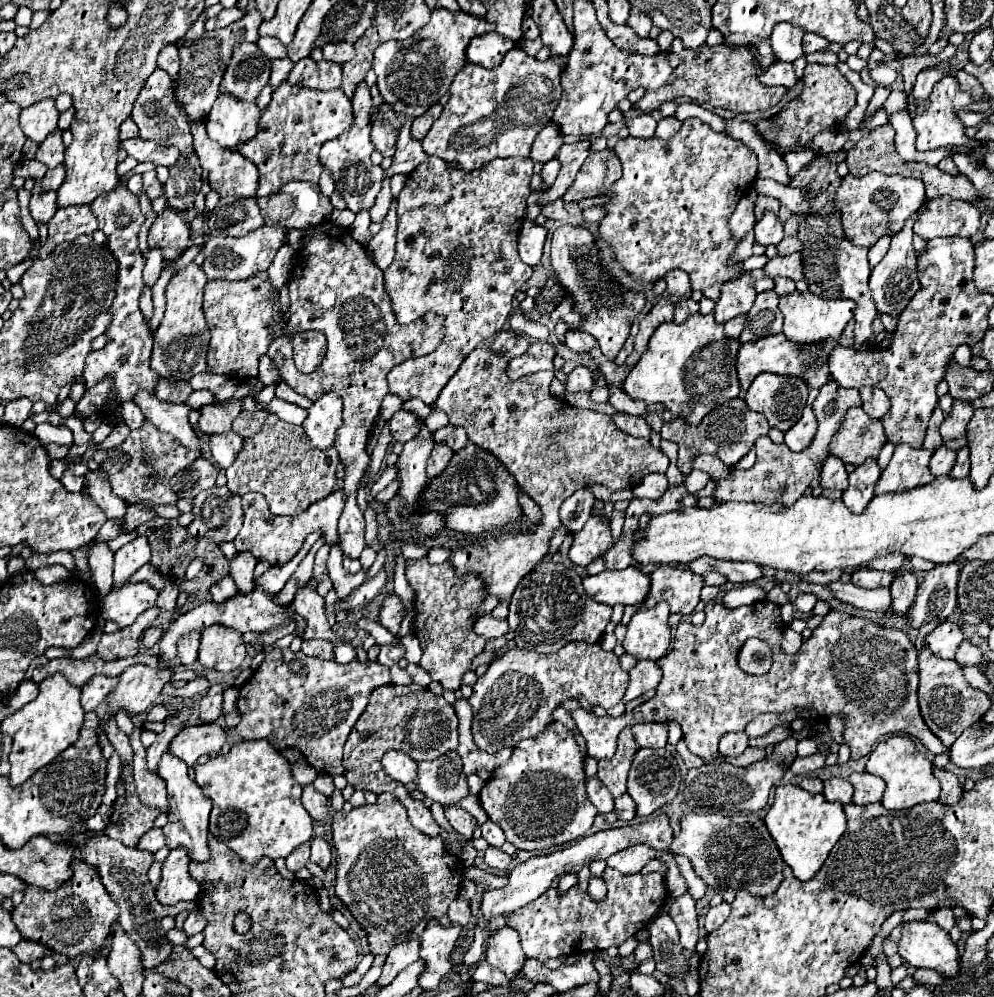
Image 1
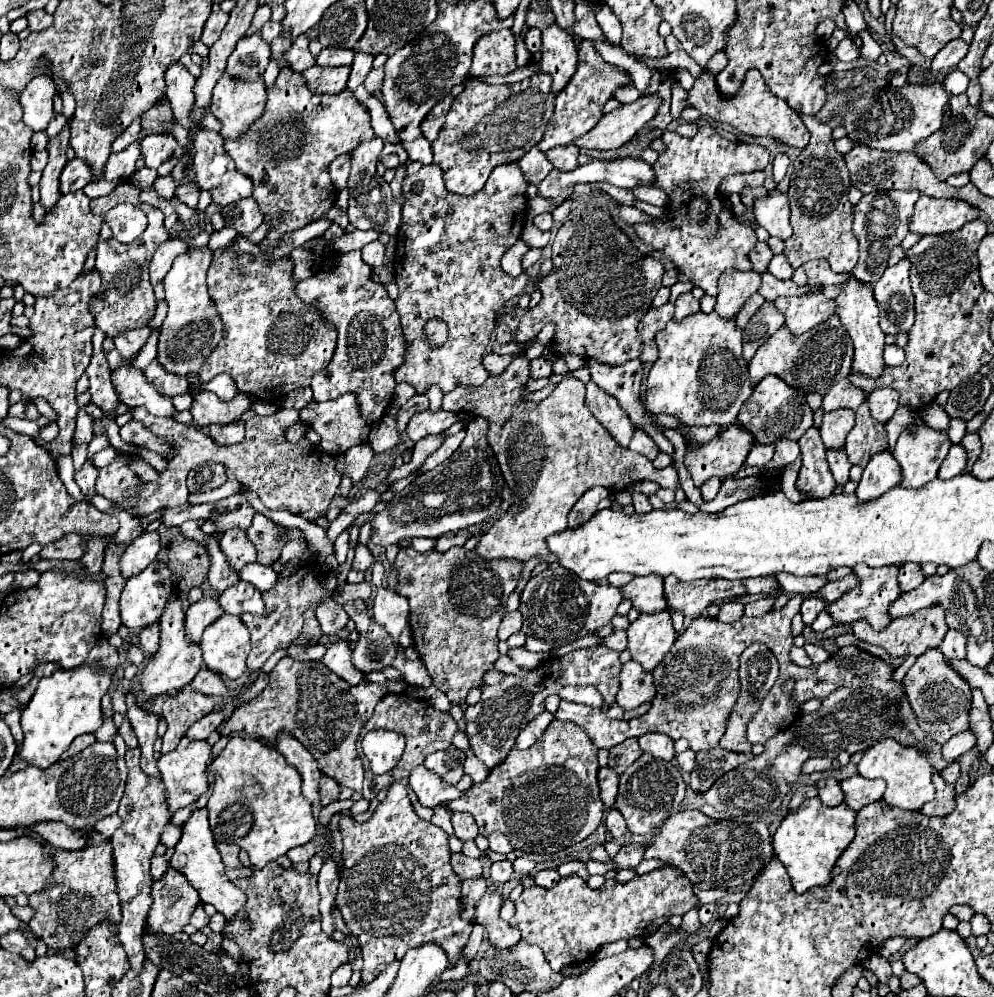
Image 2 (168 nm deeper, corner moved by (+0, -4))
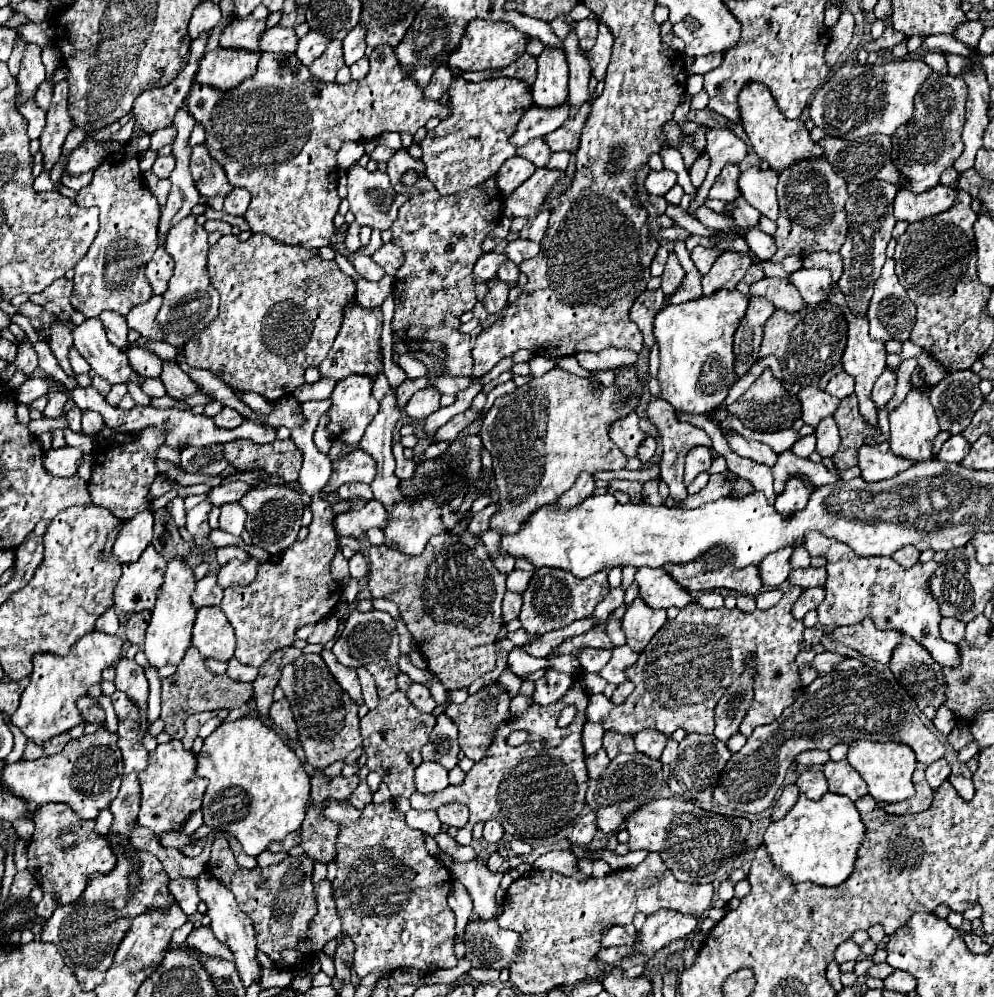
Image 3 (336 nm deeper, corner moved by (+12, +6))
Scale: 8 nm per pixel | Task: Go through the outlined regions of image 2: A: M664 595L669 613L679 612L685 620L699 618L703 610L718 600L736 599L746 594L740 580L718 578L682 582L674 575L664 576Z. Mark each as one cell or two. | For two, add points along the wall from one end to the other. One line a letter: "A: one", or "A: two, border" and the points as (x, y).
A: one

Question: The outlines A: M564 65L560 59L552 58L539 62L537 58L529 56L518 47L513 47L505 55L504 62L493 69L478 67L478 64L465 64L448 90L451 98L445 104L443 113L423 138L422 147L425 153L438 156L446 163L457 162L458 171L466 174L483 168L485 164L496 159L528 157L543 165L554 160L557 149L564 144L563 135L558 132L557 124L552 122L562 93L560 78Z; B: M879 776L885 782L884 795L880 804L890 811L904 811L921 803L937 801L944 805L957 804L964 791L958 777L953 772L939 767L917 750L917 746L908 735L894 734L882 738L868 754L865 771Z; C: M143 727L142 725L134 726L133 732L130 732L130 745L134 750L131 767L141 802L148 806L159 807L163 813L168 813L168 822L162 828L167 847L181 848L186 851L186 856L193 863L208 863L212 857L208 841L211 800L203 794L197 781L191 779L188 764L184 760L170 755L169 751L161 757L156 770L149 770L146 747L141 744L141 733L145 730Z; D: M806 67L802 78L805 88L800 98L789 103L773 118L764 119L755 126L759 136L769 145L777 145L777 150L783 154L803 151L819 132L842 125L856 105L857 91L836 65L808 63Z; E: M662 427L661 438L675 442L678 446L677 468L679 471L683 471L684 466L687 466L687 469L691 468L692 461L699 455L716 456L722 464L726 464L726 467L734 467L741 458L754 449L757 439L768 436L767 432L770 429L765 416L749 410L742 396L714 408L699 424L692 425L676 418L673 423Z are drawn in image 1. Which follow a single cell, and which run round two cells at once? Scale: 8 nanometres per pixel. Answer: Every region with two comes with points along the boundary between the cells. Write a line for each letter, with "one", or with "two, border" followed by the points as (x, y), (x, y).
A: two, border (551, 120), (533, 140), (529, 148), (528, 157)
B: two, border (934, 767), (931, 773), (940, 785), (940, 792), (936, 800)
C: two, border (155, 771), (165, 782), (168, 813)
D: one
E: one

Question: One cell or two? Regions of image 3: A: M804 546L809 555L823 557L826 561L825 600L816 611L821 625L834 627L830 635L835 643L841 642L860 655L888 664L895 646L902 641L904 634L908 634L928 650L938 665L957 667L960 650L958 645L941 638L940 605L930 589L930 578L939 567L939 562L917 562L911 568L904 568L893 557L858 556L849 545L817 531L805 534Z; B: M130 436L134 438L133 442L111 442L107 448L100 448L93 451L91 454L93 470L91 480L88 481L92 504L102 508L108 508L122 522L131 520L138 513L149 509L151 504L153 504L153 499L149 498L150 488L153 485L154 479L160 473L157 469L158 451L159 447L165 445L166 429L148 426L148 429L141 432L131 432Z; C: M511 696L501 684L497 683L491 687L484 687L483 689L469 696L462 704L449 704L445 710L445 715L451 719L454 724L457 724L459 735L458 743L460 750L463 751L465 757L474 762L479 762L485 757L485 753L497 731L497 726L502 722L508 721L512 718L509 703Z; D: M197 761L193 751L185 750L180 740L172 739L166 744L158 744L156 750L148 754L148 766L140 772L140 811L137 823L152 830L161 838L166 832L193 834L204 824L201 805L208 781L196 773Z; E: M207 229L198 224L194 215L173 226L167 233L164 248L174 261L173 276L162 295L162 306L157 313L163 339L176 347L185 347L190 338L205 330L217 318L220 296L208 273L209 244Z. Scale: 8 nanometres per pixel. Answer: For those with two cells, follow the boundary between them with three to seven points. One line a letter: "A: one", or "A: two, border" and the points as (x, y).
A: two, border (834, 628), (857, 623), (868, 618), (879, 629), (896, 629), (903, 634)
B: one
C: one
D: two, border (199, 811), (194, 811), (189, 816), (178, 828), (180, 831)
E: one

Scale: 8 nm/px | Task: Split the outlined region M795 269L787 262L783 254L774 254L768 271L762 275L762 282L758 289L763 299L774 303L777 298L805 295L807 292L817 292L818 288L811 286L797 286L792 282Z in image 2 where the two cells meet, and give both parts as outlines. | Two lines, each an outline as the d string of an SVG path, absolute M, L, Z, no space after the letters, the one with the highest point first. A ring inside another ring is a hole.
M774 254L768 266L769 274L778 278L778 280L791 280L795 269L787 262L783 254Z
M769 274L762 275L762 282L758 289L763 299L774 303L777 298L805 295L807 292L817 292L818 288L811 286L797 286L792 280L778 280L775 276Z

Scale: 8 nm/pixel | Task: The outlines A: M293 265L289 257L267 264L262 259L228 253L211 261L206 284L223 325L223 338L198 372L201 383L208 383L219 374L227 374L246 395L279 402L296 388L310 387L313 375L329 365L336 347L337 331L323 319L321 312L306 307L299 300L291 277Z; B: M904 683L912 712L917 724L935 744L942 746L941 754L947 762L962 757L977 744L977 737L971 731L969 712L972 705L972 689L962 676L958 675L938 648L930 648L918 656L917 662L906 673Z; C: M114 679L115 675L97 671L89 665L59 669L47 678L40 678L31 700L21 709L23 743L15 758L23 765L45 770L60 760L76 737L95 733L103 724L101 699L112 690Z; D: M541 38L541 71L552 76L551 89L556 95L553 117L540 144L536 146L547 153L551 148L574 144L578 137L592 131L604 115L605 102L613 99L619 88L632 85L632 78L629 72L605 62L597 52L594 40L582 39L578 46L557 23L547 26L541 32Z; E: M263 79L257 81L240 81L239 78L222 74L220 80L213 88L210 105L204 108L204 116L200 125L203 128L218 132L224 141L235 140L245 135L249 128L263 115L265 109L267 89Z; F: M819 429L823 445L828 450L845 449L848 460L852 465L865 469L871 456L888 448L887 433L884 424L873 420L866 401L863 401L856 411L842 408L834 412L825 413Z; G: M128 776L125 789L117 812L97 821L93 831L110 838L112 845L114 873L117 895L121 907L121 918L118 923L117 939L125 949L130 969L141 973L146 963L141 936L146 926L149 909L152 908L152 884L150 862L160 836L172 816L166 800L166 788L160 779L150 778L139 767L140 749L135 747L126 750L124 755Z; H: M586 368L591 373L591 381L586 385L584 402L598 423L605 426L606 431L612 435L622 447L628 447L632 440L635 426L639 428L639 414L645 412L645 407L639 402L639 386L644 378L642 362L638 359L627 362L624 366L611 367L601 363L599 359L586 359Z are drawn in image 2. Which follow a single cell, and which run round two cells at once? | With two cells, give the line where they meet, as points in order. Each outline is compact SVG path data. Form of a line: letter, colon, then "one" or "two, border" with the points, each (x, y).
A: one
B: two, border (970, 730), (955, 733), (942, 746)
C: one
D: two, border (579, 46), (577, 48), (576, 70), (556, 95)
E: two, border (209, 105), (212, 114), (219, 122), (218, 133)
F: two, border (856, 411), (854, 424), (845, 437), (844, 448)
G: two, border (116, 812), (121, 823), (109, 835), (110, 837)
H: two, border (591, 381), (594, 381), (609, 393), (630, 420)

